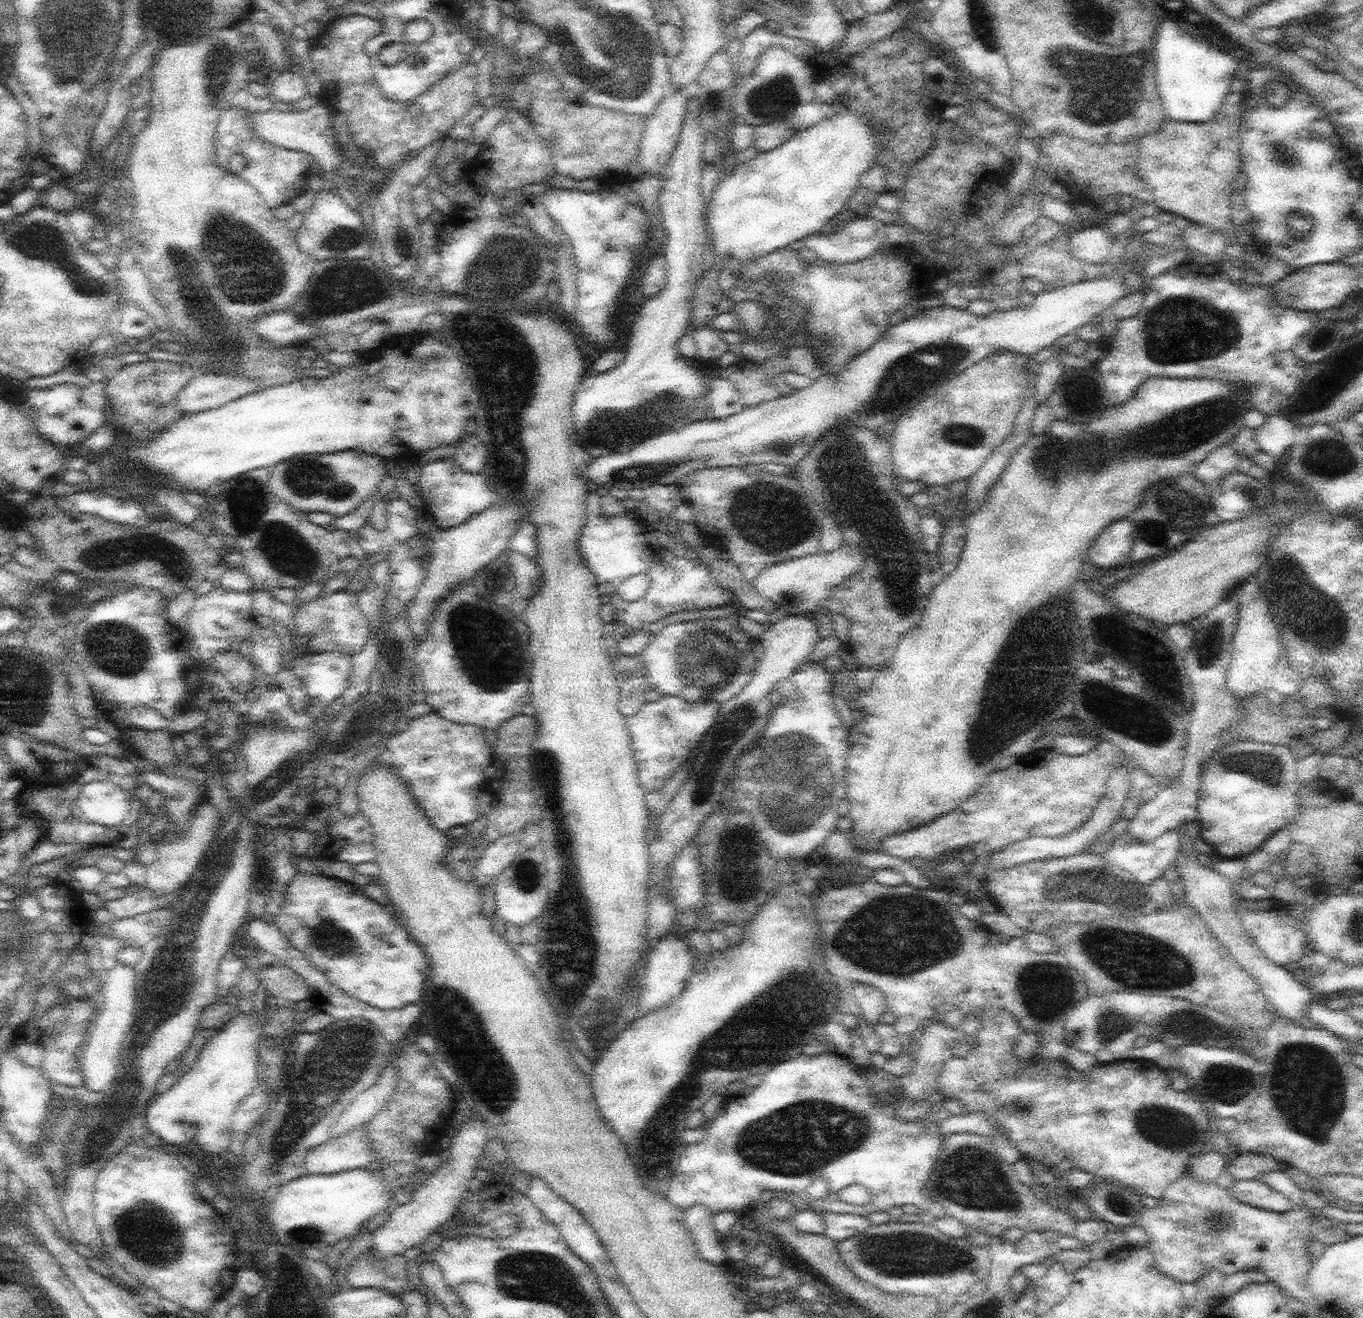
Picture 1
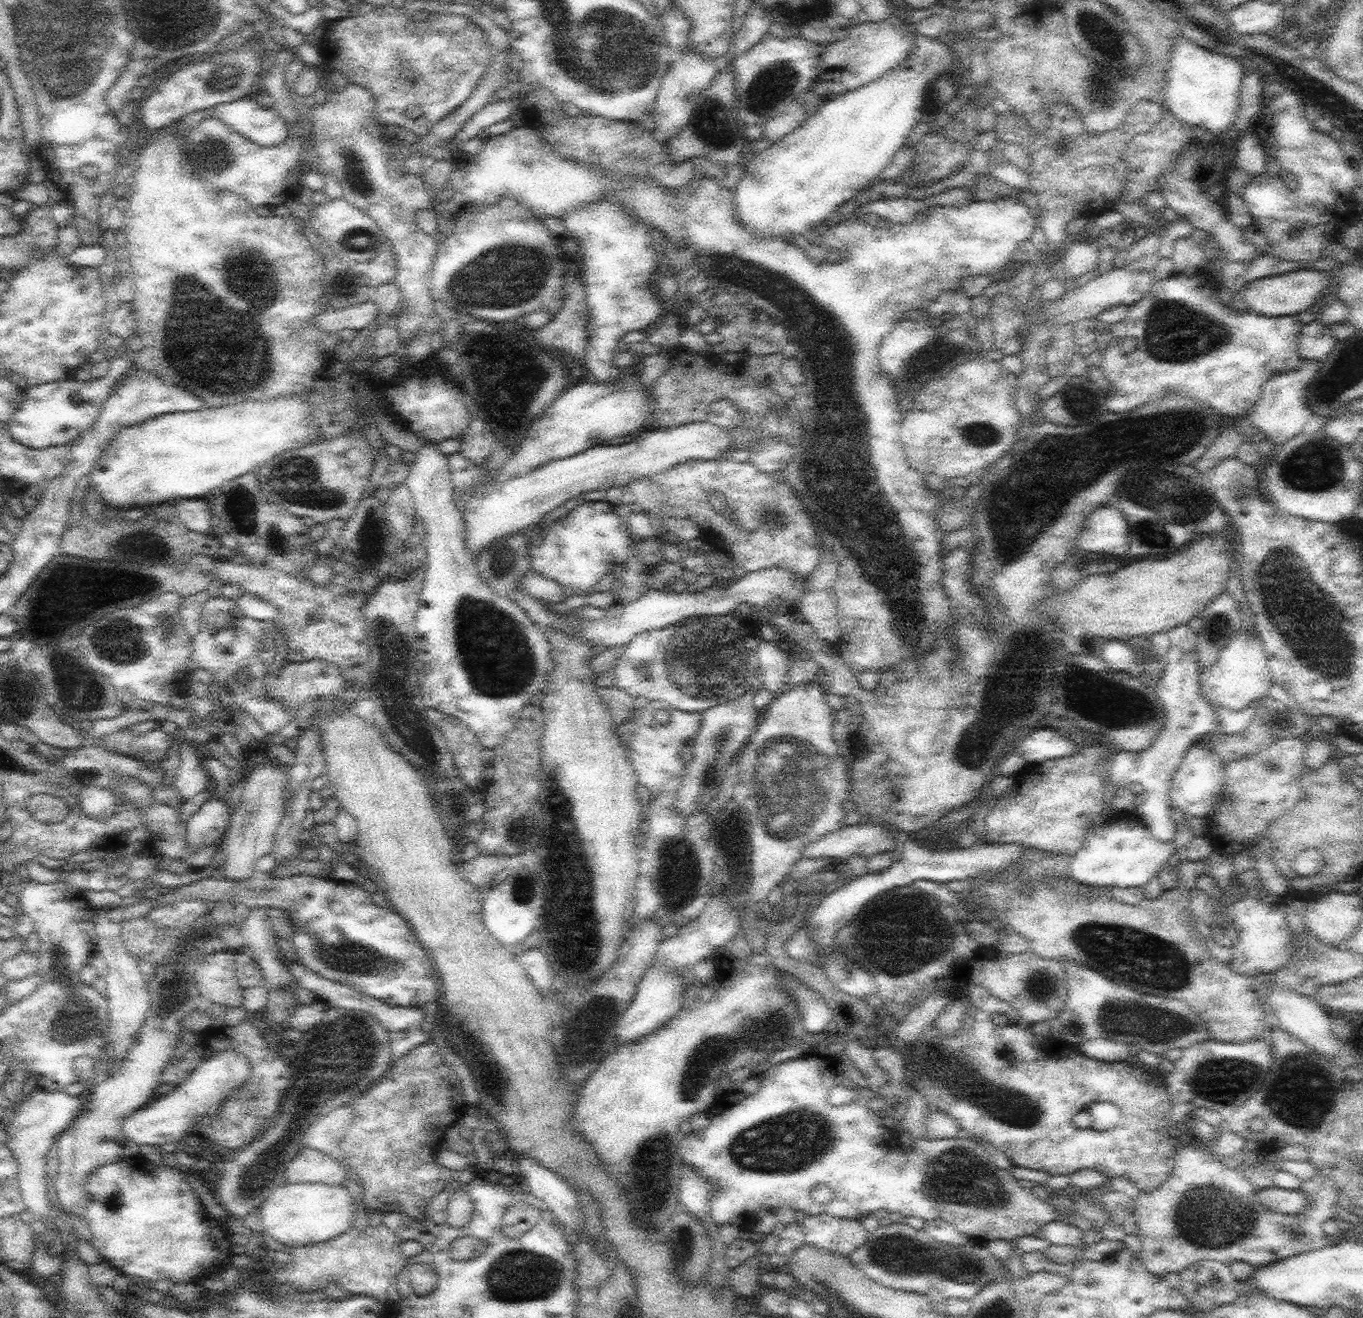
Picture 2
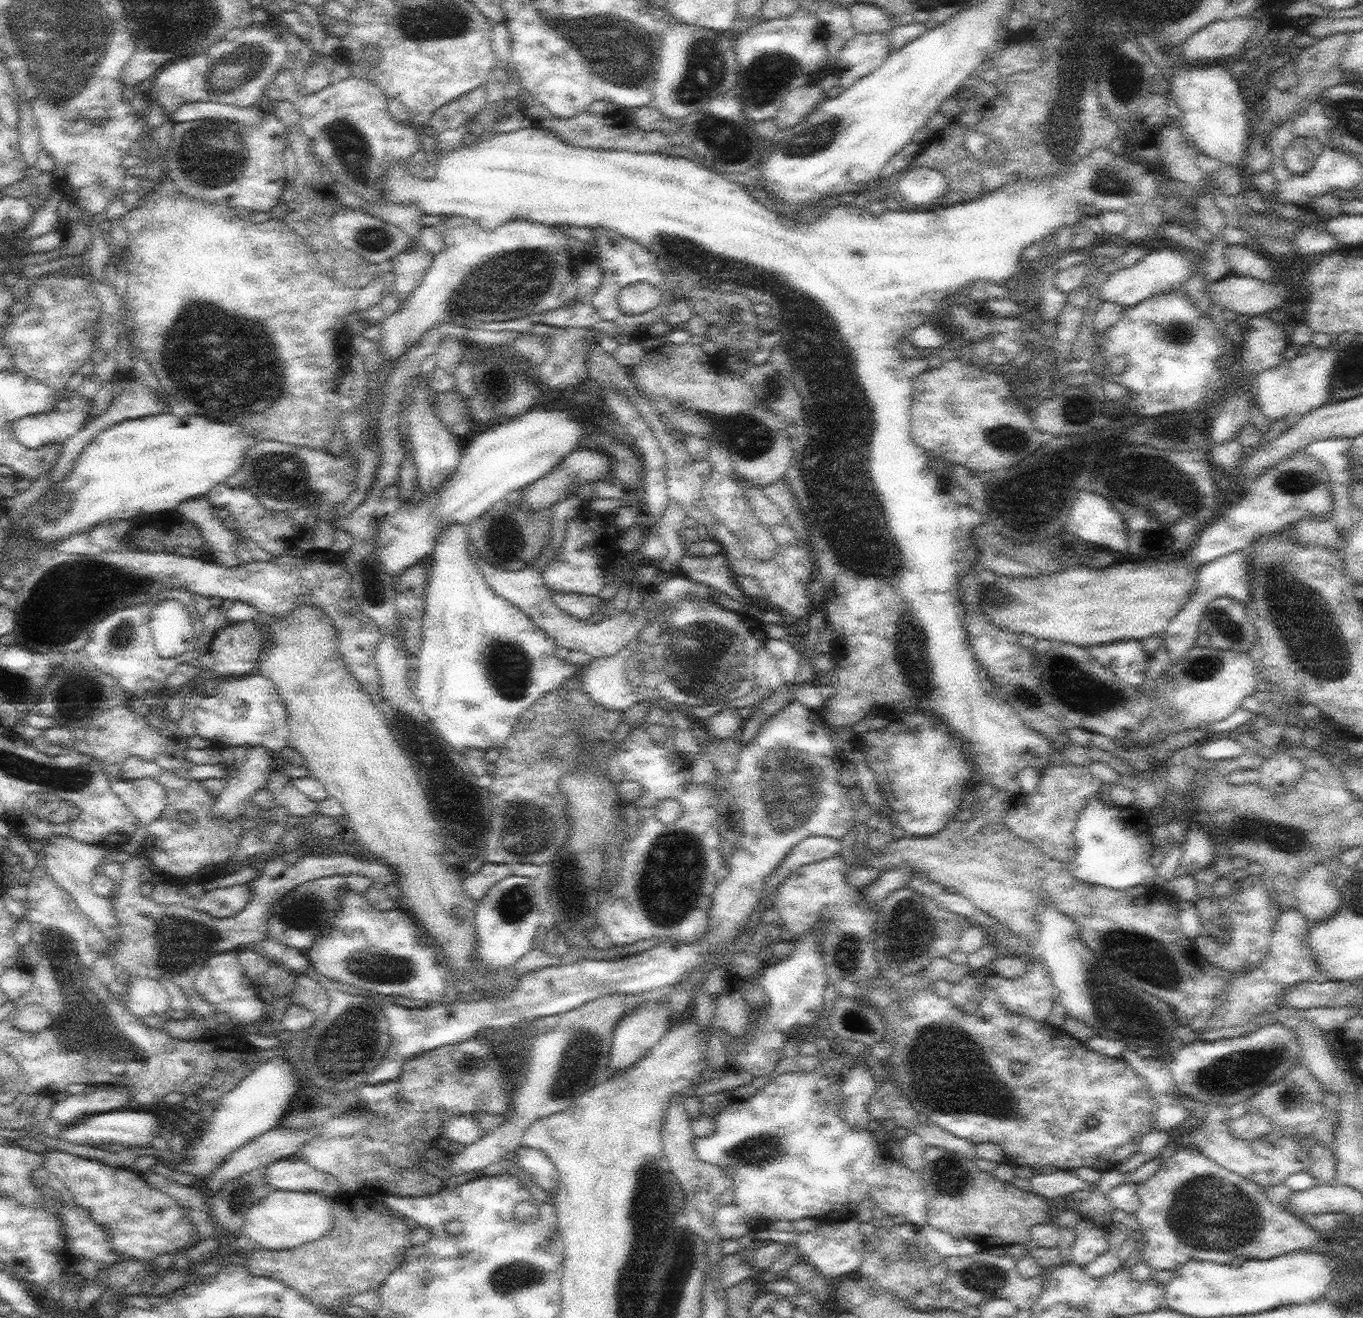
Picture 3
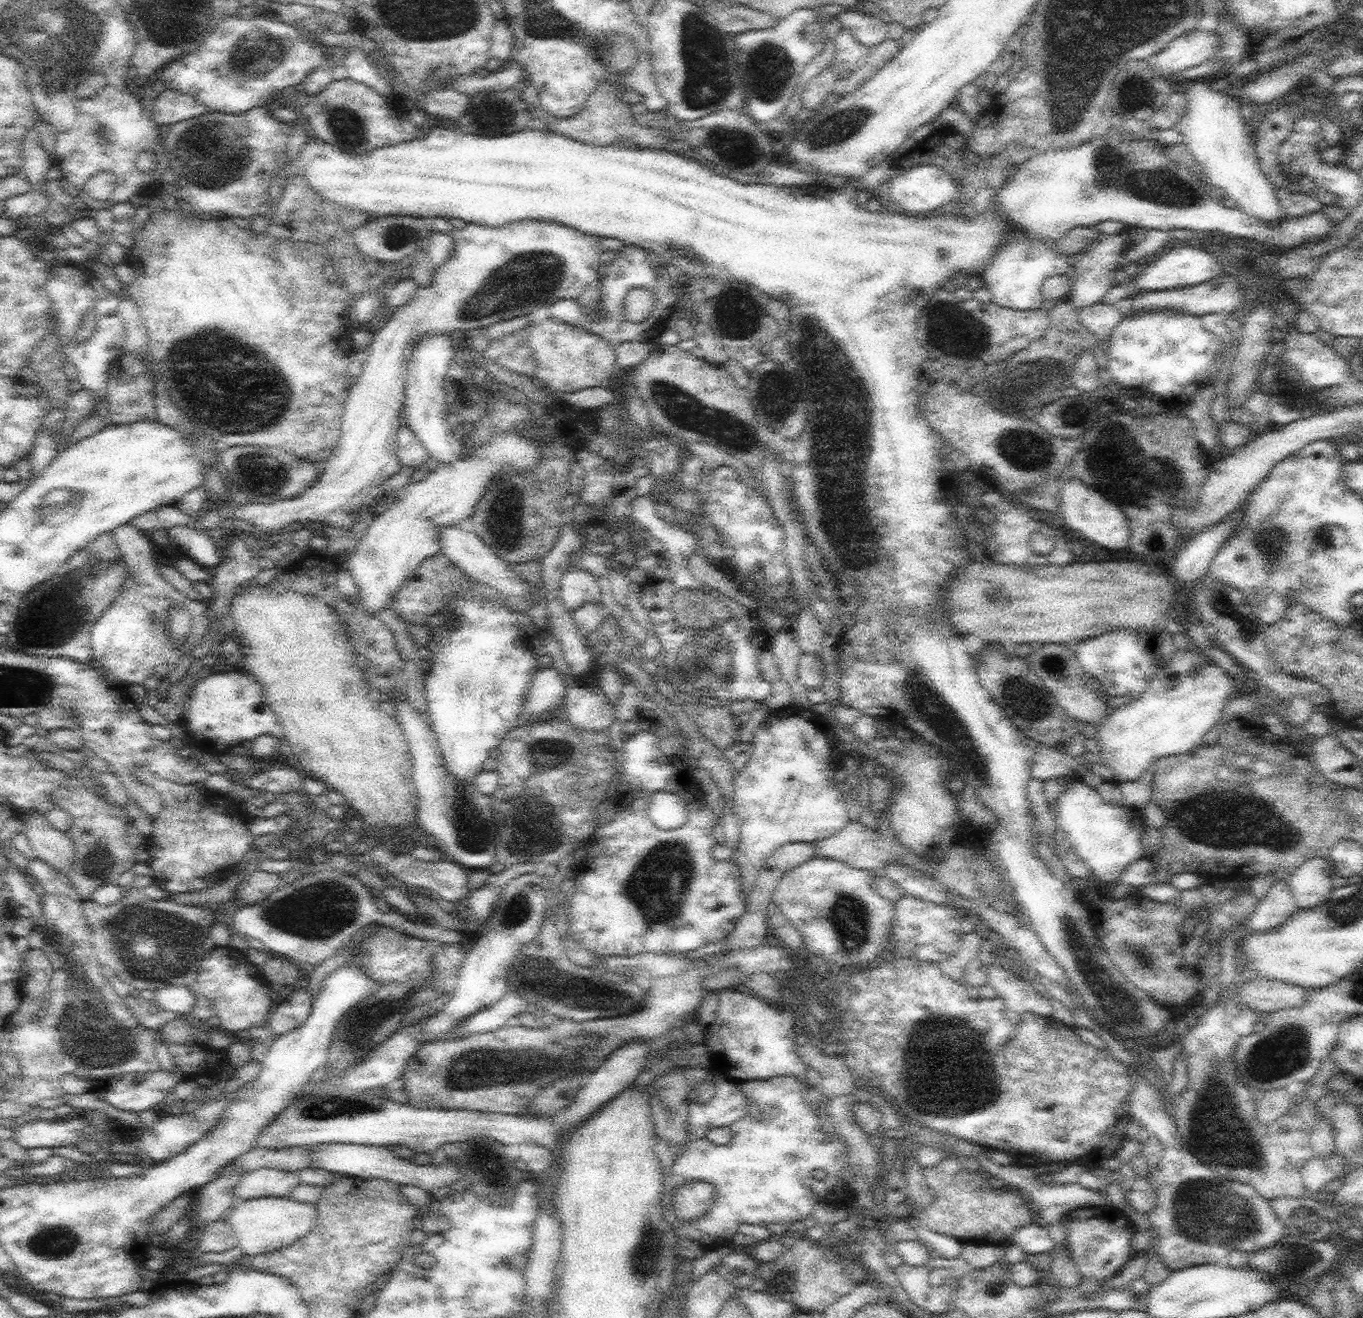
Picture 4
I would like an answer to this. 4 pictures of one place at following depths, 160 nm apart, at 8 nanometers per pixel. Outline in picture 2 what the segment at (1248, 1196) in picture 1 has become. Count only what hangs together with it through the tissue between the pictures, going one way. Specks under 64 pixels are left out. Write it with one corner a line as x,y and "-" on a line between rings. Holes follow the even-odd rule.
1278,1185
1259,1190
1257,1199
1270,1210
1282,1214
1294,1214
1309,1205
1309,1196
1307,1196
1306,1190
1286,1190

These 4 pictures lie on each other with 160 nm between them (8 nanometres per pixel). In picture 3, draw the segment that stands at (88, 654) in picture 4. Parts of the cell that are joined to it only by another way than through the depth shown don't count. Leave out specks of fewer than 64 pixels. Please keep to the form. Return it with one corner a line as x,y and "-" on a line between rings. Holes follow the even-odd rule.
64,545
54,552
49,553
45,558
41,558
40,562
36,564
28,574
26,574
21,579
21,585
19,589
14,592
14,599
12,601
12,606
16,610
16,618
18,618
18,624
16,624
16,630
14,630
14,634
16,634
16,640
18,640
18,644
26,644
26,646
38,646
38,648
42,648
42,646
46,646
48,648
48,640
58,640
58,648
66,648
64,652
68,652
68,650
80,650
84,648
84,644
86,644
86,640
90,638
90,633
94,628
94,625
104,618
104,616
109,615
112,612
116,612
118,608
128,608
129,606
134,605
144,605
146,602
150,602
152,599
156,598
160,593
165,590
181,589
190,592
192,595
200,594
202,596
207,597
220,597
225,600
226,603
233,603
236,600
241,600
255,606
259,610
260,624
266,624
266,622
273,622
273,620
277,620
277,618
285,618
285,616
289,615
289,612
292,612
295,608
299,606
313,606
314,608
319,608
323,610
324,614
328,615
328,618
331,618
331,623
333,627
337,630
338,637
338,653
345,660
347,668
351,670
351,673
356,678
359,685
371,696
373,702
376,705
380,705
382,700
381,695
381,680
378,672
378,667
375,663
375,656
378,652
378,644
380,644
380,640
382,640
383,630
378,626
377,622
374,622
374,619
371,616
368,616
360,606
358,600
353,595
351,588
351,576
350,573
346,570
346,567
343,563
344,555
334,552
331,549
320,549
313,550
310,547
302,548
299,553
294,554
290,552
284,552
279,557
276,557
275,560
270,561
260,561
255,560
249,563
242,563
237,567
224,567
223,564
218,564
215,562
207,562
201,560
200,558
195,558
193,555
191,556
183,556
180,554
175,554
172,552
132,552
132,550
122,550
122,552
108,552
108,558
106,558
106,554
104,551
100,552
98,556
92,556
92,574
90,574
90,556
86,556
86,554
96,554
96,550
92,552
81,554
76,554
75,552
68,551
68,546

